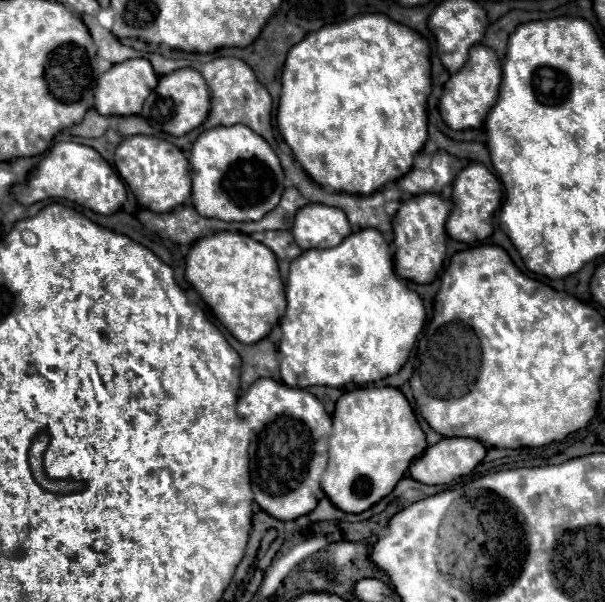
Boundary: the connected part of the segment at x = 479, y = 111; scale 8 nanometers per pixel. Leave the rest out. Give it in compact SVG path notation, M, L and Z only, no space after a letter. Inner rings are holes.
M484 44L472 46L468 54L468 62L450 76L450 80L444 84L444 92L440 98L440 116L452 130L468 130L468 128L482 128L484 118L488 110L496 104L498 88L502 80L502 68L496 52Z

